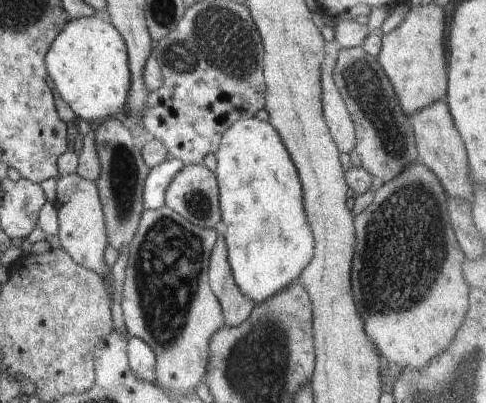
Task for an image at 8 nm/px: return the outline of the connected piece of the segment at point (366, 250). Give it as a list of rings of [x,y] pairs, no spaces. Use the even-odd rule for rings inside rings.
[[[420,161],[411,163],[395,179],[377,184],[371,205],[354,217],[355,245],[351,266],[351,291],[365,333],[376,351],[390,364],[423,369],[433,357],[443,353],[461,327],[469,309],[467,285],[463,279],[463,253],[455,241],[447,193],[439,178]]]

